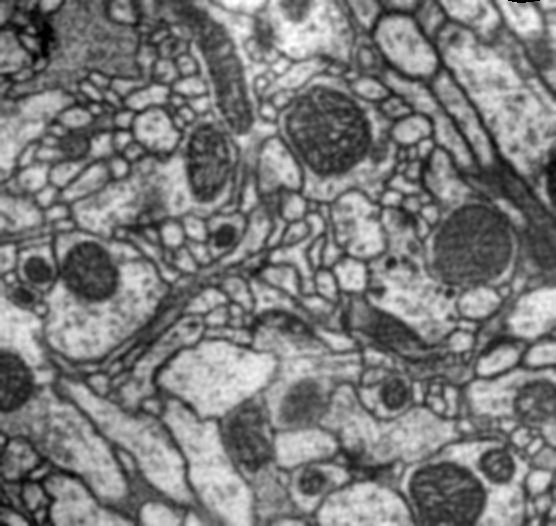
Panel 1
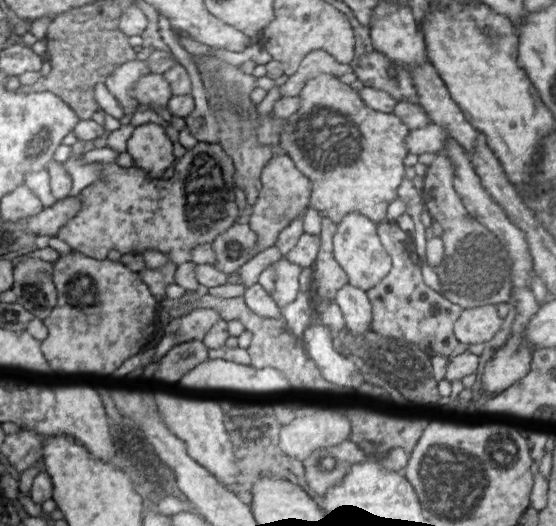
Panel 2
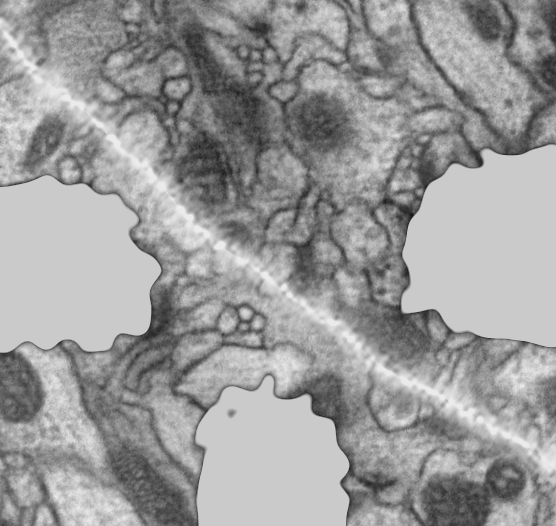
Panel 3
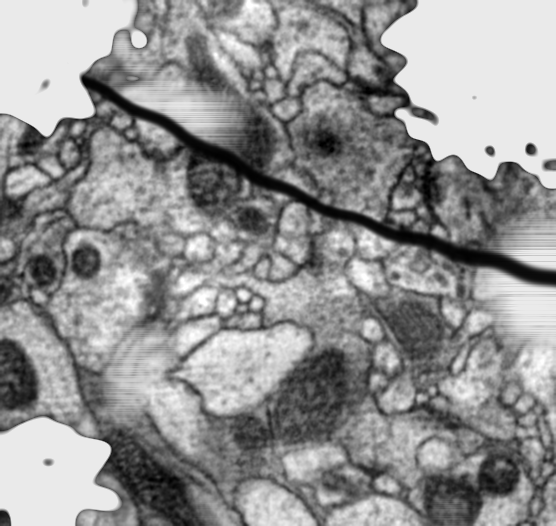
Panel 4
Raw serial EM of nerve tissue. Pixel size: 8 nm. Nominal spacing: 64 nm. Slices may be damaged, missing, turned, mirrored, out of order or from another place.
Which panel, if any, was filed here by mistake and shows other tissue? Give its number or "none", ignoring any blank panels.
none

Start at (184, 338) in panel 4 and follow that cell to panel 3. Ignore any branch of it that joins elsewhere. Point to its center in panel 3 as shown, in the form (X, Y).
(190, 348)

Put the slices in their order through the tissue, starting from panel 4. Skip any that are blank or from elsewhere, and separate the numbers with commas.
4, 3, 2, 1

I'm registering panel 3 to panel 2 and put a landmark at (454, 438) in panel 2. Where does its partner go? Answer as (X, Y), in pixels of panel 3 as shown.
(457, 468)

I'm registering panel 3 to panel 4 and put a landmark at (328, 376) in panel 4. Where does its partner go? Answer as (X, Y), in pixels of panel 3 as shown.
(329, 398)

